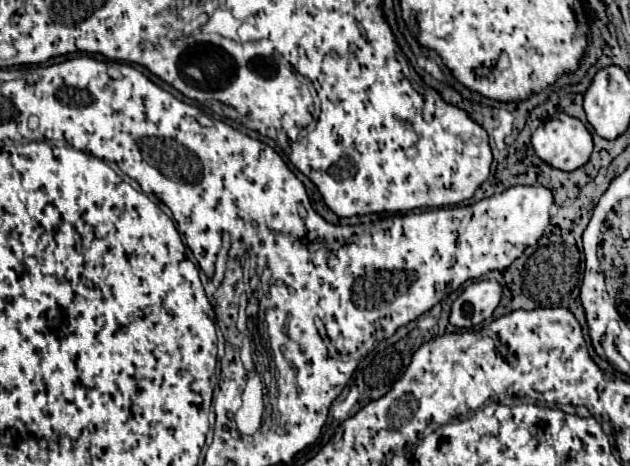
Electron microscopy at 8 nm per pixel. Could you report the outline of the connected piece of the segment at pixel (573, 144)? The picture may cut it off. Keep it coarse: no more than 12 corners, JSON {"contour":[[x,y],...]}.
{"contour":[[556,114],[532,134],[536,156],[572,172],[592,154],[586,126]]}

